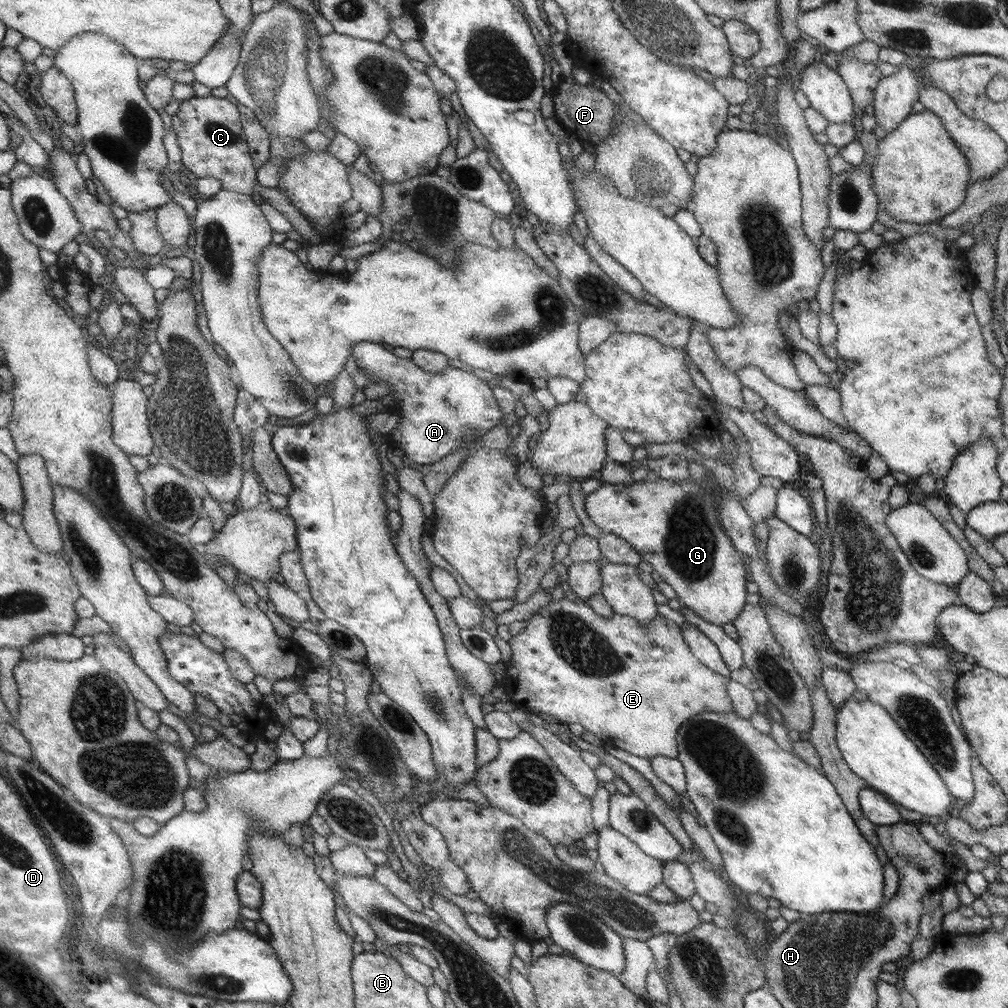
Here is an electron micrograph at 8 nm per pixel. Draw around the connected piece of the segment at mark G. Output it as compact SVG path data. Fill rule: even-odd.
M712 474L707 482L697 482L694 477L690 477L689 480L683 482L668 482L664 479L657 481L641 481L636 483L632 480L628 484L603 484L601 488L598 488L594 493L587 496L585 501L585 510L588 513L588 517L592 519L594 524L600 527L603 533L612 533L620 535L620 537L626 539L636 551L640 554L640 557L644 558L646 563L652 565L654 571L656 571L663 580L668 582L670 586L675 590L677 598L681 601L683 606L691 608L698 616L702 617L705 621L708 621L714 625L725 627L726 624L732 625L736 617L740 612L744 610L744 604L746 604L746 568L744 568L744 562L742 562L742 556L740 556L740 550L736 549L732 538L728 537L726 531L722 529L720 521L718 521L717 510L717 494L715 490L711 490L711 486L716 485L717 482Z

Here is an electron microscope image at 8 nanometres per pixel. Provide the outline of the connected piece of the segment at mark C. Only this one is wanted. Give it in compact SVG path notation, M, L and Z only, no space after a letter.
M213 95L207 97L192 97L180 103L178 112L171 118L178 144L181 148L182 164L199 179L214 177L222 183L224 190L236 190L242 194L254 194L266 200L282 212L292 223L296 232L306 238L308 244L322 245L327 238L320 236L308 224L302 213L290 202L288 196L276 189L266 188L256 179L257 168L250 155L250 149L240 124L241 116L238 107L226 97Z

